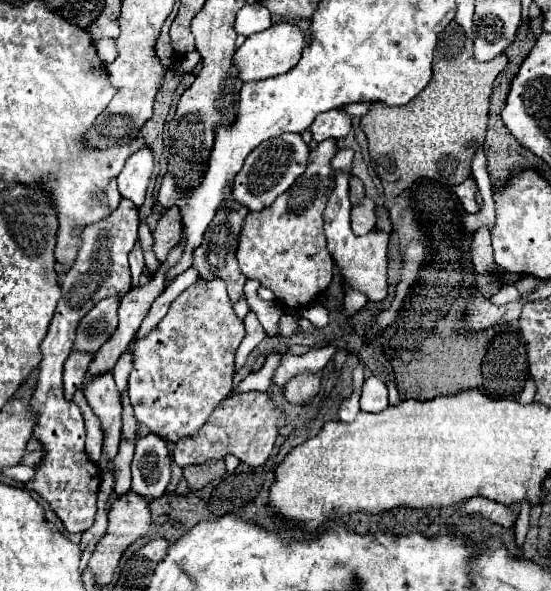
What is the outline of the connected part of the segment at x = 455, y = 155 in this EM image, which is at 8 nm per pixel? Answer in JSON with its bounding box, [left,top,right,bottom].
[360,22,506,198]

